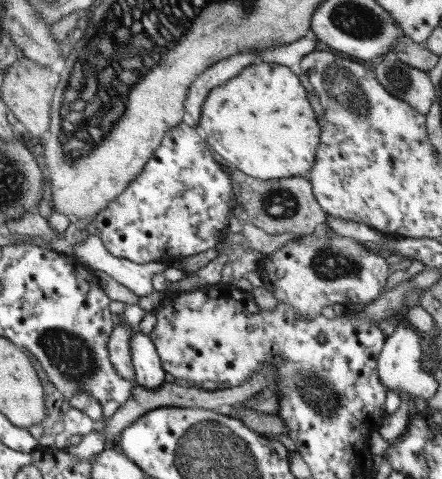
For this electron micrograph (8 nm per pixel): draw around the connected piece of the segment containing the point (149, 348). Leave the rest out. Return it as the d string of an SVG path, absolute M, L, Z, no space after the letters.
M133 332L131 336L132 363L136 368L136 385L147 388L161 388L165 385L164 363L150 334Z

